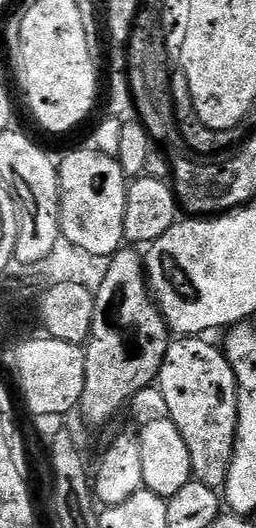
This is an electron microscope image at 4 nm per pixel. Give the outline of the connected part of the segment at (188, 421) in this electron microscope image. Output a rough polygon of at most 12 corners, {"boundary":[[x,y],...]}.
{"boundary":[[179,336],[157,387],[194,481],[222,491],[239,389],[227,355]]}

